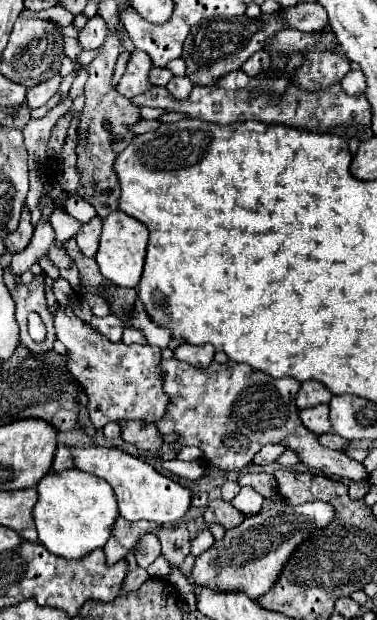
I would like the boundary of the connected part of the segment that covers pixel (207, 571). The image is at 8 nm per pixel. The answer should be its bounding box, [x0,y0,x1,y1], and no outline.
[192,497,334,599]

